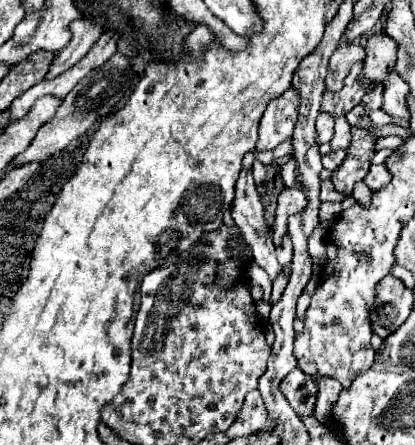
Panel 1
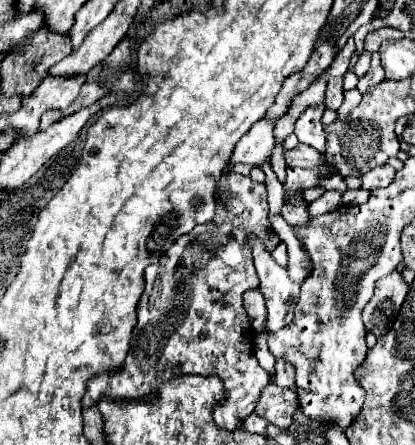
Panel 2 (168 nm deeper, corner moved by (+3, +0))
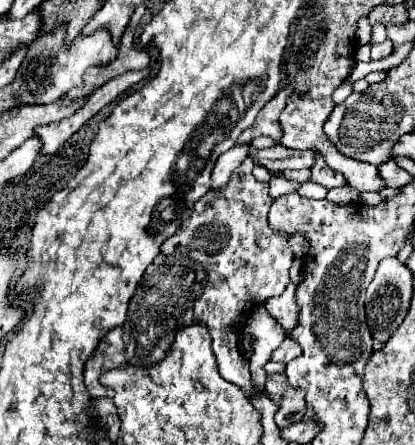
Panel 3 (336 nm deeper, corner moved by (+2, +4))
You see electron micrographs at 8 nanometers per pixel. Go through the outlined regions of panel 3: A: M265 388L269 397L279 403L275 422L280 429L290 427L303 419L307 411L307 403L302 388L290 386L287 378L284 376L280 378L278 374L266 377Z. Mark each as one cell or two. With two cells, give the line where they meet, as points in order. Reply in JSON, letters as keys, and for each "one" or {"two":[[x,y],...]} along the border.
{"A":"one"}

